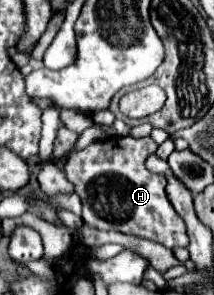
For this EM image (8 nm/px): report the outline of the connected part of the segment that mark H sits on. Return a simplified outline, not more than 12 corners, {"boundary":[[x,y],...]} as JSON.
{"boundary":[[112,137],[76,151],[66,177],[82,221],[190,243],[146,169],[152,137]]}

